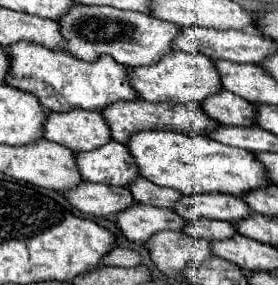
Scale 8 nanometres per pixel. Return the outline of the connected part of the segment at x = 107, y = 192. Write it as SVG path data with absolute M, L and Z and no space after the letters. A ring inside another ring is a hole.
M93 182L79 184L77 188L65 192L65 198L77 210L91 216L103 216L103 218L117 216L125 208L131 208L133 204L137 204L129 188L105 186L105 184L93 184Z

